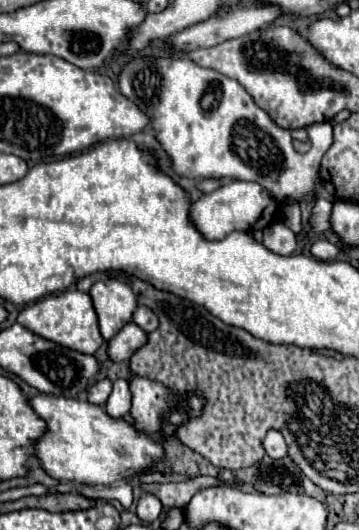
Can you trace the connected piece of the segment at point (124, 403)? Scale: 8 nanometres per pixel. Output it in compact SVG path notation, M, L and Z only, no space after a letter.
M118 379L114 383L114 389L112 389L112 393L110 393L104 409L114 419L122 419L130 411L130 389L128 389L128 381Z

